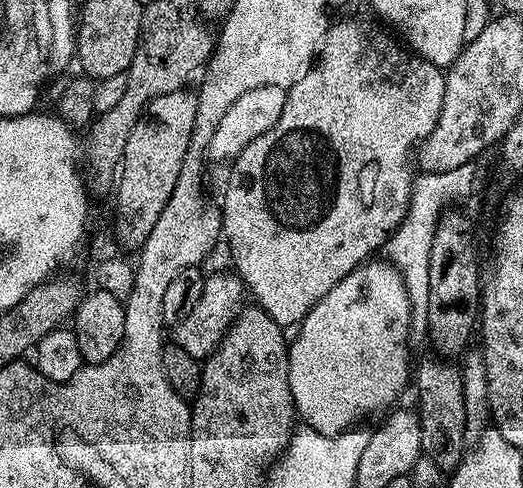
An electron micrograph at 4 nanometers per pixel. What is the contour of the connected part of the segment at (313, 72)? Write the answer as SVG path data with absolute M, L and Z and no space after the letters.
M347 19L344 23L332 22L327 29L327 36L317 52L313 65L288 91L285 109L281 109L281 117L261 137L249 141L245 149L235 156L230 164L231 176L227 179L227 188L223 191L222 238L225 247L231 250L234 270L243 281L254 302L277 325L284 329L294 328L303 322L303 318L313 309L313 305L323 302L325 293L337 287L350 271L366 263L376 254L375 251L386 244L387 238L403 224L407 215L407 206L411 200L411 184L413 182L413 152L418 144L429 137L429 133L437 125L437 117L441 113L441 101L445 101L446 74L440 68L425 60L415 51L408 49L390 30L374 27L371 23L362 23L359 19Z

